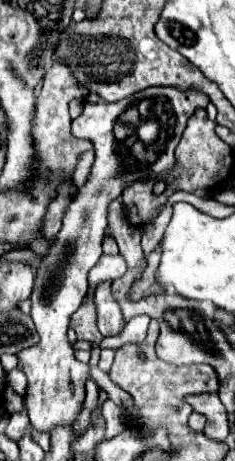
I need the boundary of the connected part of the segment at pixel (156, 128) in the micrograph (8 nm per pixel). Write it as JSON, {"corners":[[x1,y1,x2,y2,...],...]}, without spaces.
{"corners":[[146,88,144,92,138,92,134,96,128,96,118,102,104,102,98,96,88,96,84,102,84,110,78,118,72,120,72,134,76,138,86,138,94,142,94,152,96,160,90,170,90,178,84,184,84,188,78,190,74,200,68,204,62,230,56,234,52,240,50,252,44,256,40,262,36,282,34,282,34,292,30,296,32,300,32,318,36,324,36,330,40,334,40,342,32,348,24,348,24,352,18,352,18,370,26,374,28,378,28,388,24,396,24,404,28,410,28,418,32,420,34,428,40,432,50,432,58,424,72,422,78,416,80,404,84,400,84,386,86,380,90,378,90,364,78,362,74,358,74,348,66,338,68,322,70,316,78,310,82,304,82,298,86,296,88,290,88,270,98,262,102,256,102,238,106,232,106,210,108,204,122,194,122,190,136,182,136,180,158,180,158,176,166,170,172,170,176,166,176,146,180,142,180,136,186,128,188,118,194,114,196,108,206,108,208,106,208,96,204,92,196,92,196,88,188,88,188,92,180,92,178,88]]}

